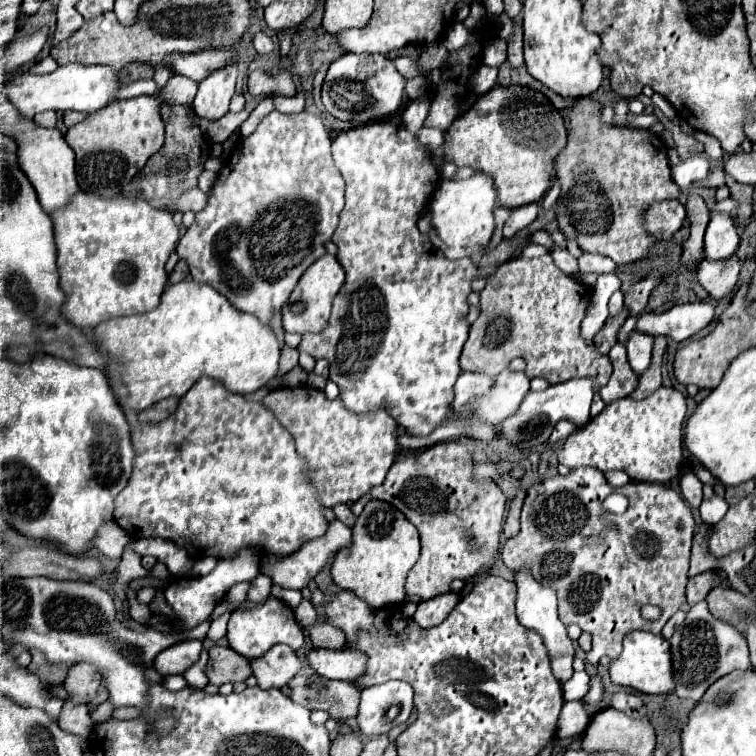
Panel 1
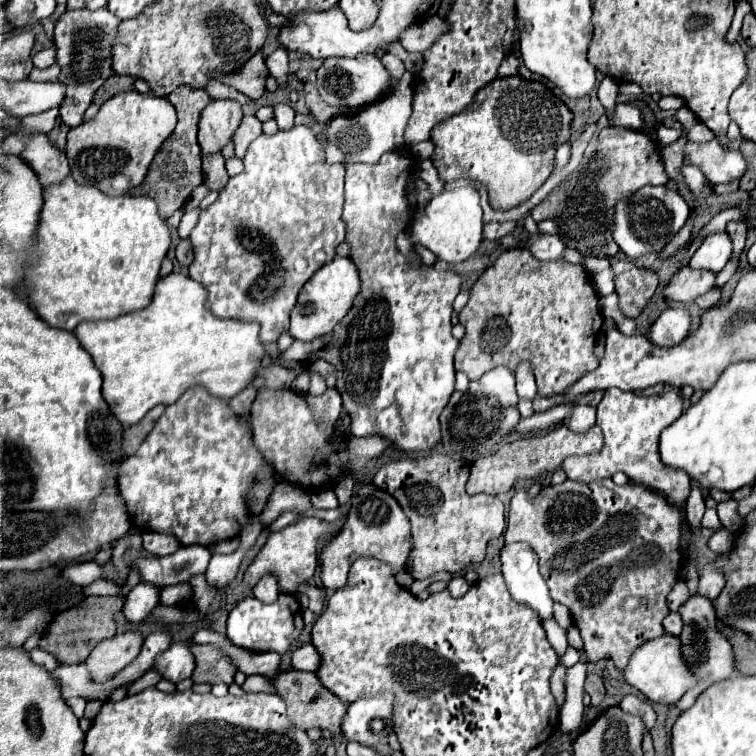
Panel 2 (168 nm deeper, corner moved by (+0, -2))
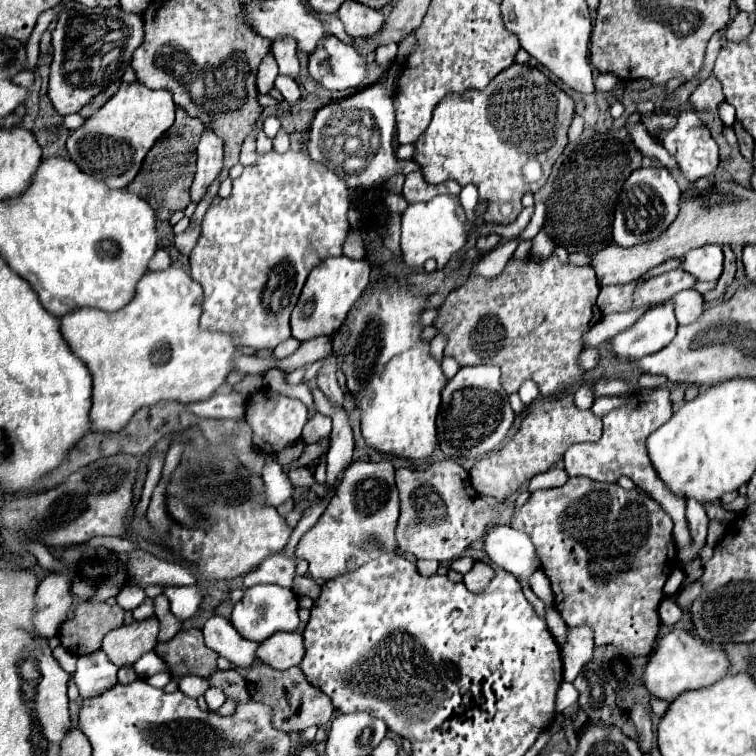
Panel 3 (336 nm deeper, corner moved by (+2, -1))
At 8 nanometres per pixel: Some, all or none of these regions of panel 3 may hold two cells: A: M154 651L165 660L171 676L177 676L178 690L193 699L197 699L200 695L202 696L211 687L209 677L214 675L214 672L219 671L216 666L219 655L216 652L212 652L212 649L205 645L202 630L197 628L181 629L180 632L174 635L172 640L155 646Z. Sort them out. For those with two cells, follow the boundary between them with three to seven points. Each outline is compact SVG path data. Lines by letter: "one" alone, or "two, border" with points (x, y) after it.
A: two, border (177, 676), (188, 674), (208, 678)

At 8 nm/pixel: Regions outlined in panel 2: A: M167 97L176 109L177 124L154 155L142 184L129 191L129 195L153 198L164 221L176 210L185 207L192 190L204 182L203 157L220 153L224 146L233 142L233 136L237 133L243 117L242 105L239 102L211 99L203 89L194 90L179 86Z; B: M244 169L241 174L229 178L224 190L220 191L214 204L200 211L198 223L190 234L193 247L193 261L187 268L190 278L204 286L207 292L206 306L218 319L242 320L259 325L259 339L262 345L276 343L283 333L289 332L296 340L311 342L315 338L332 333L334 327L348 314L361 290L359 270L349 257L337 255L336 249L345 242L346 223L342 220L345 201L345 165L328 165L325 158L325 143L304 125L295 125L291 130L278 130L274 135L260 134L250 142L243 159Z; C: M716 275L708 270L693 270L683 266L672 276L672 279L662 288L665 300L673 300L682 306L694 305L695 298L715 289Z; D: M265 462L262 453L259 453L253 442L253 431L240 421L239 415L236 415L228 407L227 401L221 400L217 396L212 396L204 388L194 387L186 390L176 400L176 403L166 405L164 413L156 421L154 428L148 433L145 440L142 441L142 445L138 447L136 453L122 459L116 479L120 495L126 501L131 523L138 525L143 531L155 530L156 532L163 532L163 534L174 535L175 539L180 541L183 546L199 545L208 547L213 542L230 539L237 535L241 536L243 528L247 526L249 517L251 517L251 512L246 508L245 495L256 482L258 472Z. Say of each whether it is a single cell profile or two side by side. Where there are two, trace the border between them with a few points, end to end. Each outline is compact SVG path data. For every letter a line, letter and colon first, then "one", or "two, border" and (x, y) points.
A: two, border (211, 99), (201, 110), (196, 133), (202, 157)
B: two, border (337, 255), (328, 263), (322, 265), (301, 287), (296, 303), (290, 312), (288, 331)
C: one
D: one

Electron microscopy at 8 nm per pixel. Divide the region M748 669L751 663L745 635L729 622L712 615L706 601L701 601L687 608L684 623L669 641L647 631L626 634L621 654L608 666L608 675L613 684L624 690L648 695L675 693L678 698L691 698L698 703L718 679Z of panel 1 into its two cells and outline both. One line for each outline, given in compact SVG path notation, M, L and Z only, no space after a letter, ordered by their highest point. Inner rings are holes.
M706 601L687 608L684 623L674 631L669 640L671 674L675 683L673 693L678 698L691 698L696 703L702 699L710 685L734 671L751 669L749 648L745 635L732 624L716 618L708 610Z
M631 631L623 638L623 649L618 659L610 662L608 675L618 687L650 695L667 695L675 690L671 674L670 644L662 635L647 631Z

